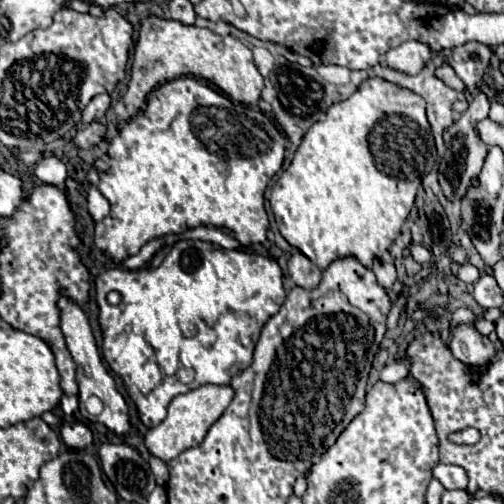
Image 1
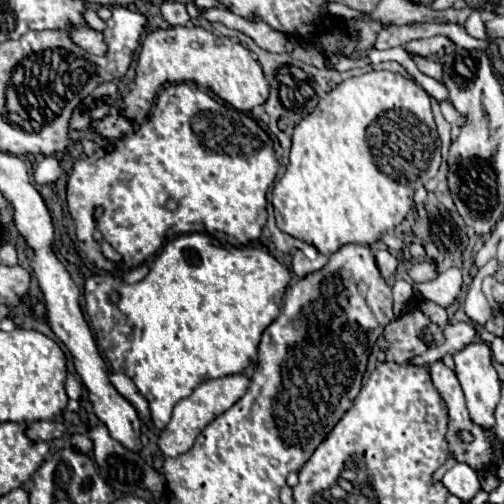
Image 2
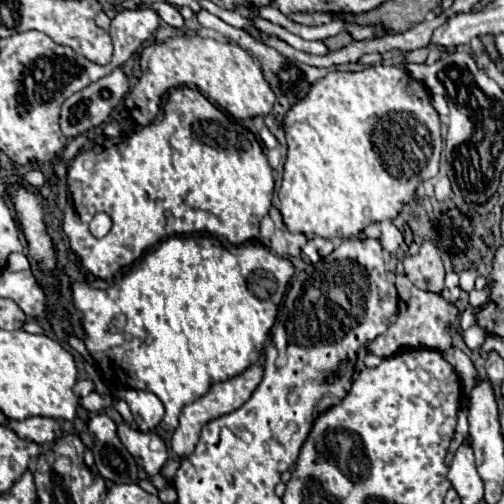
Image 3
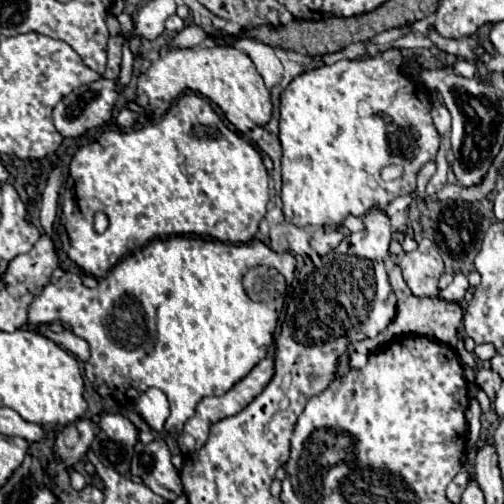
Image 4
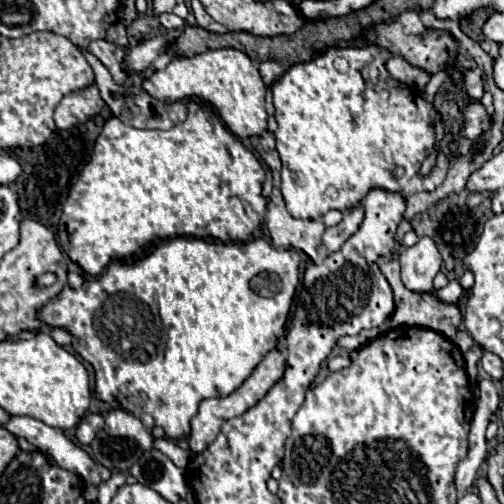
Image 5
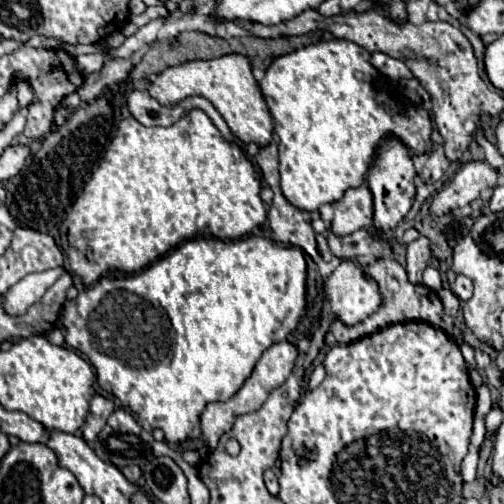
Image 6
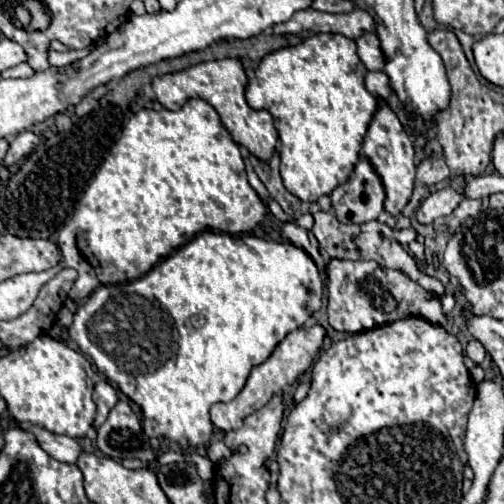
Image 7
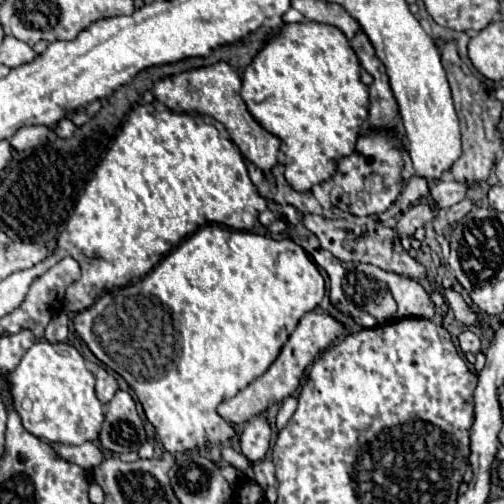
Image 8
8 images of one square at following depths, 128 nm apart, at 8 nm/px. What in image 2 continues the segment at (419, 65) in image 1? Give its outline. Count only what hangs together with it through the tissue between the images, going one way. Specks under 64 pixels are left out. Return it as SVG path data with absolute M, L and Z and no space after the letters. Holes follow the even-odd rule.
M432 36L432 38L420 38L420 40L410 40L408 44L404 44L404 50L412 56L422 56L422 58L430 58L436 52L440 52L444 46L452 44L448 38L444 36Z

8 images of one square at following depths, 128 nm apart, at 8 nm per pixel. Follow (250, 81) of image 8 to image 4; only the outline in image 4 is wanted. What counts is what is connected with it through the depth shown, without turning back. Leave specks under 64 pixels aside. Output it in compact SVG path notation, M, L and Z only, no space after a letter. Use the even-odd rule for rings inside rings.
M388 50L380 56L374 58L366 58L366 60L340 60L336 64L330 66L322 66L316 70L310 70L302 76L298 76L296 80L292 80L292 84L288 84L288 88L284 90L282 102L280 102L280 142L282 142L282 210L288 222L292 222L298 228L304 226L334 226L340 228L340 224L346 220L346 216L366 216L372 208L378 208L380 212L386 210L386 206L396 198L396 196L406 196L412 194L416 188L416 174L418 170L428 162L428 160L436 160L436 152L440 146L440 134L432 122L432 114L430 114L430 96L426 90L422 90L420 86L416 86L416 82L412 82L408 76L402 74L402 54L400 50ZM400 164L402 166L402 174L394 180L382 180L382 170L388 166Z

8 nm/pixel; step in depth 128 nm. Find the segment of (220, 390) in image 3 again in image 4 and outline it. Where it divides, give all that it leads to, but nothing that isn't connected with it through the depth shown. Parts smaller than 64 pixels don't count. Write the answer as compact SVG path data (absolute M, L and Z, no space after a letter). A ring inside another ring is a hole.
M272 356L260 360L250 374L246 374L240 382L236 382L226 394L222 396L208 396L202 398L196 406L196 412L188 422L184 424L184 434L194 436L196 450L208 440L208 430L214 422L238 414L242 408L246 408L270 382L274 372L274 360Z

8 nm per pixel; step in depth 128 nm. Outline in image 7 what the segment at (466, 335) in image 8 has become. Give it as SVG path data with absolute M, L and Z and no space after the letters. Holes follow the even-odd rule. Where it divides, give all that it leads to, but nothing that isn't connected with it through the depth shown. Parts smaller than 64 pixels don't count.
M472 340L472 342L468 344L466 354L468 354L476 364L482 364L484 358L486 358L486 350L484 350L484 346L482 346L478 340Z

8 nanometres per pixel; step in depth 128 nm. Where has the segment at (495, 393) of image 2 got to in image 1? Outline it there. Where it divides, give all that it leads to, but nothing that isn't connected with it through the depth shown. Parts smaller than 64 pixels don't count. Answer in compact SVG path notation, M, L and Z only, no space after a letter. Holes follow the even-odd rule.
M458 324L452 328L452 342L450 342L450 348L452 348L452 354L464 362L464 364L472 364L472 366L478 366L478 368L484 368L496 348L494 344L490 342L488 336L482 336L474 324Z

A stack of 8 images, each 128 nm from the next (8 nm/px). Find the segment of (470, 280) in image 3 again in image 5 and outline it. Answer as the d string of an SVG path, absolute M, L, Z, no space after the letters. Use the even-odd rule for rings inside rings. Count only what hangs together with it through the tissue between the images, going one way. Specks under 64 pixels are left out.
M454 278L454 280L450 280L446 288L442 288L442 290L438 290L438 292L436 292L436 296L438 296L442 302L452 302L452 304L456 304L456 302L460 300L460 296L462 296L460 280L456 280L456 278Z

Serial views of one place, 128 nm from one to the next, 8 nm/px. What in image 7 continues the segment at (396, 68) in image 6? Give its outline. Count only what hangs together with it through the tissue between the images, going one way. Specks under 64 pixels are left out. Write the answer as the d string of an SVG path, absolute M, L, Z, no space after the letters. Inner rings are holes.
M360 38L360 40L356 40L356 44L358 44L358 56L368 70L382 70L384 68L388 58L382 52L378 38Z

